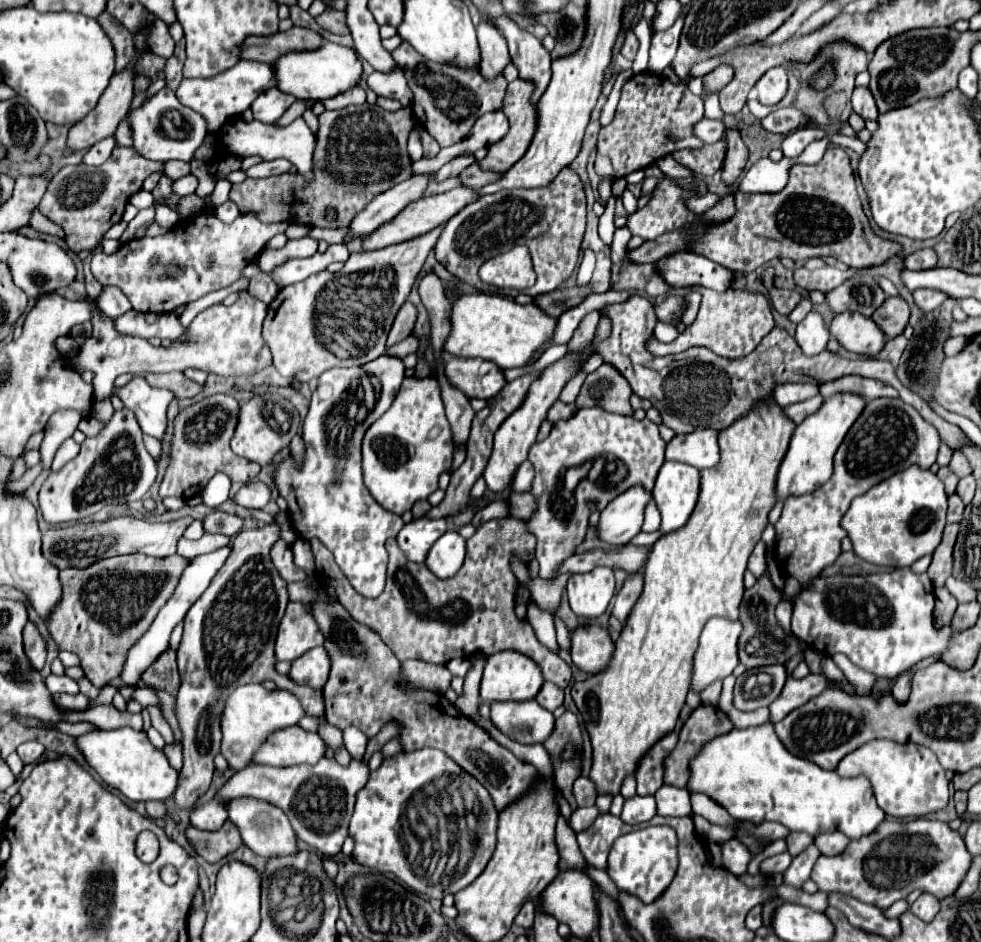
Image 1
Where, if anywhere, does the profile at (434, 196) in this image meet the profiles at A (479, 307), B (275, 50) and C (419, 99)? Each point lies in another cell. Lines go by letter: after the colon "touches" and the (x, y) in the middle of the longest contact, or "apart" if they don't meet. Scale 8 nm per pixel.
A: apart
B: apart
C: apart

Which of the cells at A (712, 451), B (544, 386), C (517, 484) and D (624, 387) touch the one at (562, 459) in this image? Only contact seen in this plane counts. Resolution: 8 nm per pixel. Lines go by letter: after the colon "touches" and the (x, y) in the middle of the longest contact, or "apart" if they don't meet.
A: touches (664, 452)
B: touches (529, 449)
C: touches (533, 472)
D: touches (606, 410)

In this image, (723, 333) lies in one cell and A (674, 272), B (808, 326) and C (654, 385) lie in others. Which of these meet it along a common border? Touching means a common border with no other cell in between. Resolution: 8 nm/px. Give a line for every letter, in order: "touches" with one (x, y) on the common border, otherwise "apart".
A: touches (707, 288)
B: apart
C: touches (711, 349)

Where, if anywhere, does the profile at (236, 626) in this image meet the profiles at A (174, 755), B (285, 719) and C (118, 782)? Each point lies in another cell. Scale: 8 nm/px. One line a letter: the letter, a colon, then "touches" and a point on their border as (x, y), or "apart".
A: touches (182, 755)
B: touches (225, 705)
C: touches (177, 787)

